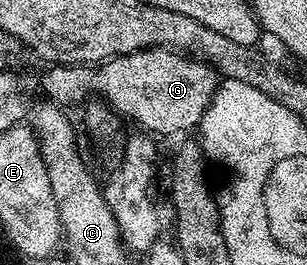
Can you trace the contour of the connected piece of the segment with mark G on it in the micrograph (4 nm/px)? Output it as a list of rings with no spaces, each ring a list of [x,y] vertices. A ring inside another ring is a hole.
[[[163,47],[111,57],[104,63],[92,66],[58,64],[48,70],[50,72],[41,80],[41,88],[49,95],[46,97],[52,103],[58,106],[84,105],[90,99],[89,95],[104,98],[115,109],[118,117],[125,119],[126,116],[127,119],[142,124],[146,133],[158,137],[173,136],[188,128],[196,129],[219,87],[218,72],[211,65],[194,59],[184,51]]]

